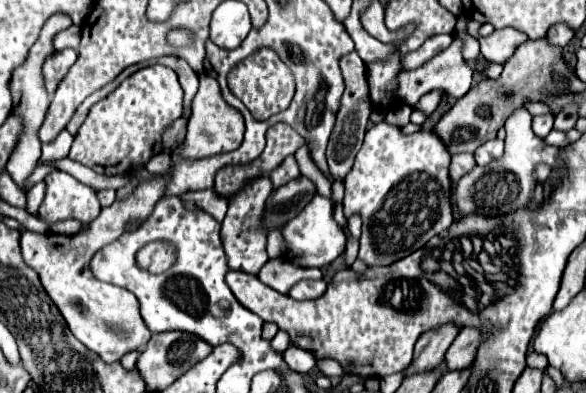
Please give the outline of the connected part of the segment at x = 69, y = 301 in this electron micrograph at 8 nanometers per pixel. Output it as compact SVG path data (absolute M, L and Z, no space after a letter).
M168 173L158 175L152 181L140 183L126 199L116 199L110 207L104 207L102 213L88 225L88 229L76 235L34 231L22 233L20 245L26 265L40 275L46 293L64 315L74 337L80 343L84 343L90 351L98 353L106 363L120 361L122 355L128 351L144 349L152 333L146 329L140 317L138 299L128 289L98 281L90 273L90 267L84 265L84 255L94 255L110 241L116 241L126 231L126 223L140 223L142 219L146 219L152 213L156 201L164 195L166 183Z

